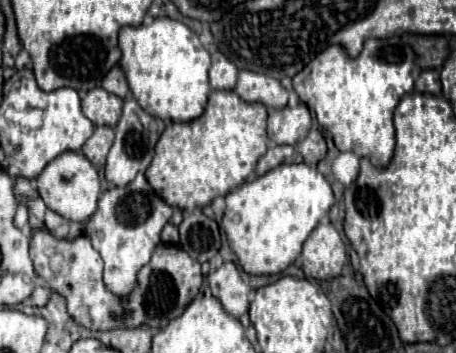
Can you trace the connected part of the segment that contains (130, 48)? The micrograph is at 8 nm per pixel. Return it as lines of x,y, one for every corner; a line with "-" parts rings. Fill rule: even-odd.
155,18
149,26
125,26
119,32
119,48
123,52
119,66
145,112
171,122
191,122
203,114
211,92
207,78
211,58
191,28
171,18

